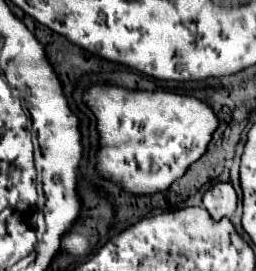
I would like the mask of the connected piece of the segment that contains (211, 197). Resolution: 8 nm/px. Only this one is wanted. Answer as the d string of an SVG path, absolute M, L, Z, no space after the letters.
M218 182L204 194L202 204L208 210L212 220L230 218L234 214L234 210L236 210L236 192L234 192L232 184Z

